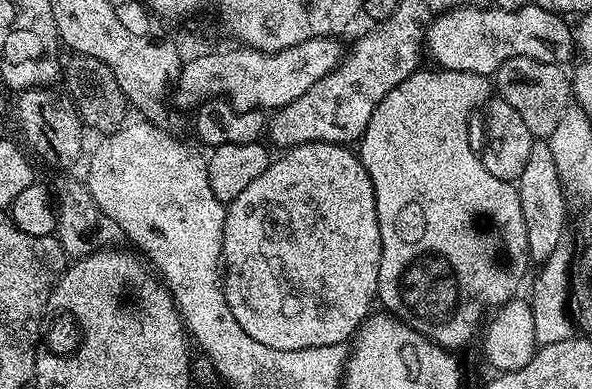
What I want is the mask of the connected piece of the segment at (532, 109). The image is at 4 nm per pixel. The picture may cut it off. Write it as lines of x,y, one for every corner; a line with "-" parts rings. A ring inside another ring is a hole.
517,56
513,60
505,60
495,69
493,86
498,97
513,104
514,110
520,114
521,120
529,127
529,132
539,140
547,140
567,107
573,102
573,82
562,65
558,62
542,62
525,56

